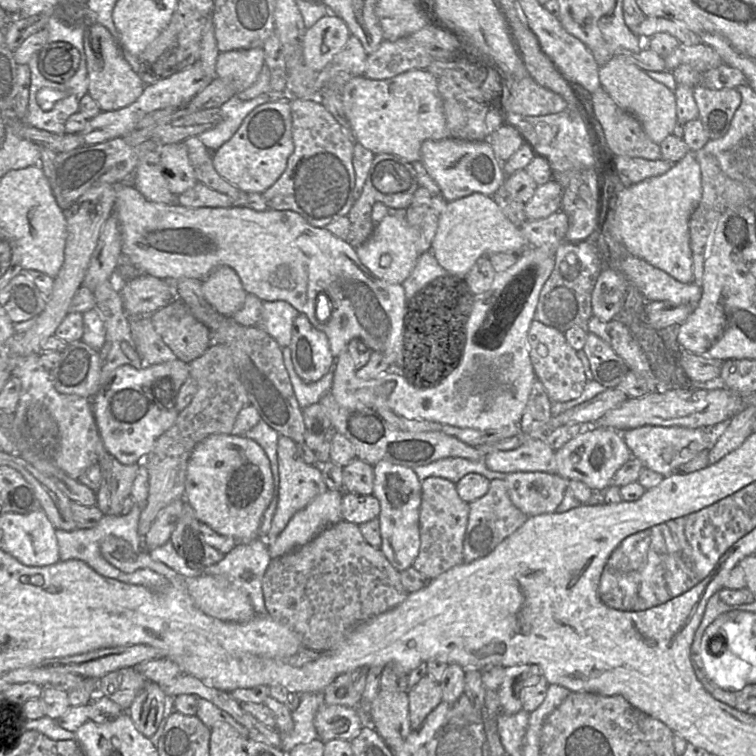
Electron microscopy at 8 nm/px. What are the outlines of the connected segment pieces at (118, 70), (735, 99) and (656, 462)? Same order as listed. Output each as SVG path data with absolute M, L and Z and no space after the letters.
M102 25L91 26L83 38L88 73L88 93L103 112L122 109L136 101L145 84L123 55L119 42Z
M697 85L693 88L693 93L699 109L698 118L709 138L723 137L741 104L740 92L736 88L710 89Z
M640 426L620 433L632 458L638 459L644 468L660 473L664 477L673 474L682 464L703 450L709 450L708 433L700 428Z

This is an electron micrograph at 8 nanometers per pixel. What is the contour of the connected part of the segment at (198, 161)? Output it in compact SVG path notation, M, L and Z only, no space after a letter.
M197 136L189 137L183 143L187 148L189 161L198 182L228 196L232 200L233 206L247 207L248 193L240 190L218 174L213 166L212 157L208 154L208 148L199 138Z

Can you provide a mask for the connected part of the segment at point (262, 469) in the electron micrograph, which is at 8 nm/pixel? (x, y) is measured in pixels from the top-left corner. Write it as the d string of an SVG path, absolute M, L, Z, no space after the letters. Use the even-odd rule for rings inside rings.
M213 434L194 448L187 465L184 499L193 508L198 520L219 534L233 537L237 543L248 543L259 537L262 516L273 497L270 462L254 440L233 434Z

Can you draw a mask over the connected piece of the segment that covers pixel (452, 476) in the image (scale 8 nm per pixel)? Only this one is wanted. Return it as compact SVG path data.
M460 457L440 459L425 466L418 466L413 470L421 482L429 477L441 477L456 484L469 473L481 474L490 481L493 479L505 480L507 477L506 473L489 470L483 459L472 461Z

